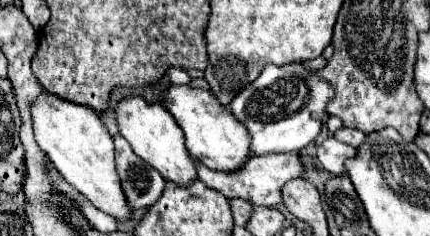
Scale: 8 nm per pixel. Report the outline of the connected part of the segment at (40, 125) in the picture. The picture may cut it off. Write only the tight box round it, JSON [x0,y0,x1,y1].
[30,93,132,219]

